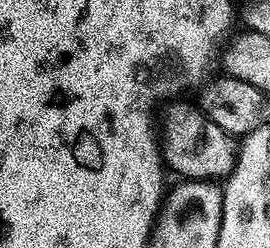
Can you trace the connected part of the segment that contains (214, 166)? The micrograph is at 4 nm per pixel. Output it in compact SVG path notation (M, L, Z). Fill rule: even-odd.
M187 102L168 103L161 112L161 151L164 165L170 171L172 168L176 177L184 180L226 181L239 157L240 141L221 130L221 126L217 126L217 122L209 119L198 107L183 103Z

